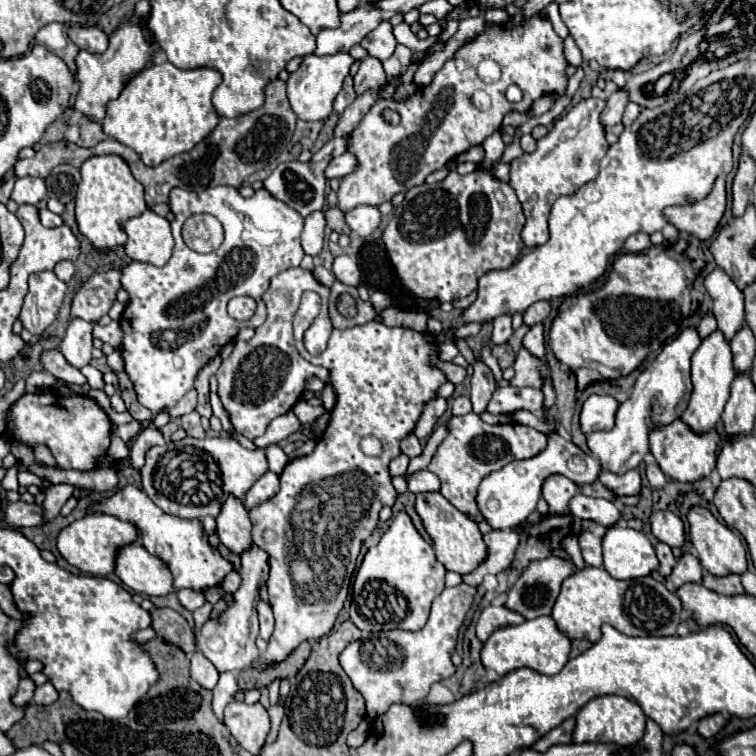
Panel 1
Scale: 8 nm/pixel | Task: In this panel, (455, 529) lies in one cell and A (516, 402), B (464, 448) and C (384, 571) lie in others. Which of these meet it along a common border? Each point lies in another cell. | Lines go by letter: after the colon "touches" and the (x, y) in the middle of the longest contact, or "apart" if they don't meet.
A: apart
B: touches (456, 507)
C: touches (437, 558)

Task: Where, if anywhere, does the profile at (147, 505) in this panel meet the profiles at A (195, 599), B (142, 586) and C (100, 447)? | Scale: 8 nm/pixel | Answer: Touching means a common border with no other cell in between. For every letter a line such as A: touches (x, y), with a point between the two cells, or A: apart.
A: touches (190, 589)
B: touches (161, 561)
C: apart

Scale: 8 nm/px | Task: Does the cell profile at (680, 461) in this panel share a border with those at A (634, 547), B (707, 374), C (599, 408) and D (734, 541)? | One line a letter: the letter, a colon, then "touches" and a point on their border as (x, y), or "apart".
A: apart
B: touches (694, 429)
C: apart
D: apart

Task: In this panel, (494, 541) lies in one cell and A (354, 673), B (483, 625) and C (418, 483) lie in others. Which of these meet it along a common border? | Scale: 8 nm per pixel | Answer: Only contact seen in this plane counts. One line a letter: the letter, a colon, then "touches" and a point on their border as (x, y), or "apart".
A: touches (468, 584)
B: apart
C: apart

